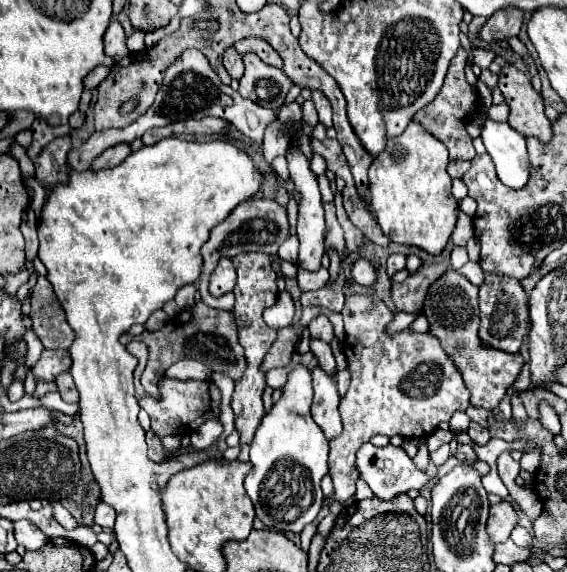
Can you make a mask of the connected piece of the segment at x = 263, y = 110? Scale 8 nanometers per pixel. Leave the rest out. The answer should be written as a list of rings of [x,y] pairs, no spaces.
[[[186,50],[168,70],[164,76],[164,82],[158,90],[158,96],[154,100],[154,104],[148,108],[148,112],[144,116],[140,116],[138,120],[134,120],[130,126],[126,126],[124,130],[104,130],[104,132],[94,132],[80,148],[74,148],[68,152],[66,156],[66,164],[70,170],[82,172],[88,170],[92,160],[96,158],[96,154],[104,152],[106,148],[126,142],[130,144],[132,140],[140,138],[148,128],[158,128],[158,126],[168,126],[172,122],[178,120],[188,120],[188,118],[204,118],[204,116],[216,116],[222,118],[230,124],[234,124],[238,130],[245,136],[249,137],[252,142],[256,142],[258,146],[263,142],[264,128],[268,122],[274,120],[274,109],[254,104],[248,98],[242,98],[236,90],[232,90],[230,86],[224,86],[218,78],[218,74],[208,66],[208,60],[204,58],[204,54],[200,54],[198,50]]]

